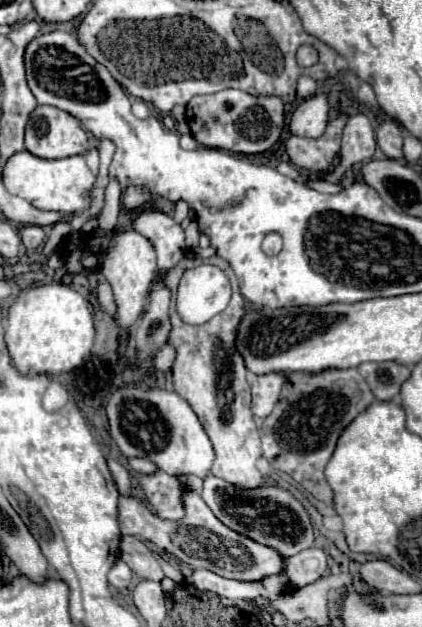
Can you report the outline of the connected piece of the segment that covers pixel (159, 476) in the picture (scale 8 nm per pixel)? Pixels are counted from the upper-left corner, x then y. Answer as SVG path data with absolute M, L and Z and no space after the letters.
M157 470L153 474L135 472L135 478L159 518L175 522L185 518L183 494L187 492L187 488L179 480L179 476L171 476L163 470Z

